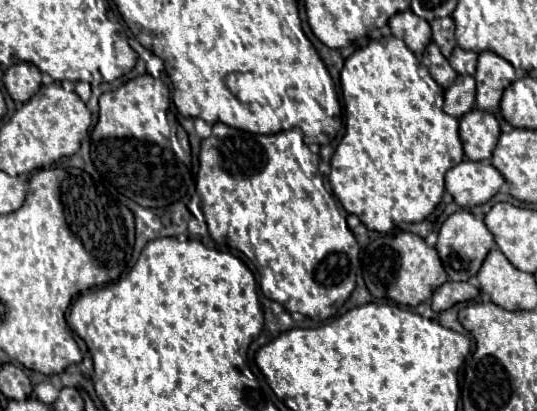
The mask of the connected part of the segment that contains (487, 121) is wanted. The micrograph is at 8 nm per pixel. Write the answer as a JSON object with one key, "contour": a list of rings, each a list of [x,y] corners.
{"contour":[[[475,108],[459,118],[459,136],[469,160],[489,160],[499,132],[499,122],[485,110]]]}

